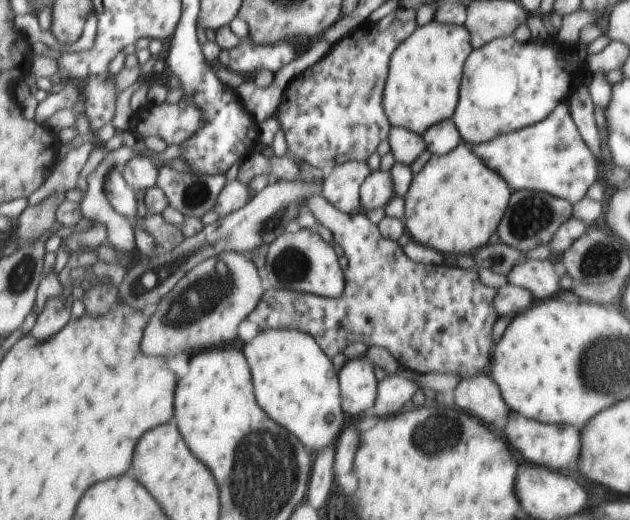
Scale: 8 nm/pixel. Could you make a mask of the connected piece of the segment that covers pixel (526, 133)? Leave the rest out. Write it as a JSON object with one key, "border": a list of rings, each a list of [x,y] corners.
{"border":[[[567,100],[556,105],[553,112],[548,114],[536,124],[518,129],[508,134],[498,135],[492,141],[474,144],[472,149],[478,158],[482,159],[490,170],[495,170],[508,183],[510,190],[529,190],[543,192],[554,195],[554,198],[566,199],[569,203],[576,203],[580,198],[584,198],[586,190],[590,184],[596,182],[598,178],[598,164],[594,156],[590,154],[591,148],[586,148],[587,143],[581,137],[577,125],[573,122],[573,117],[566,107]]]}

